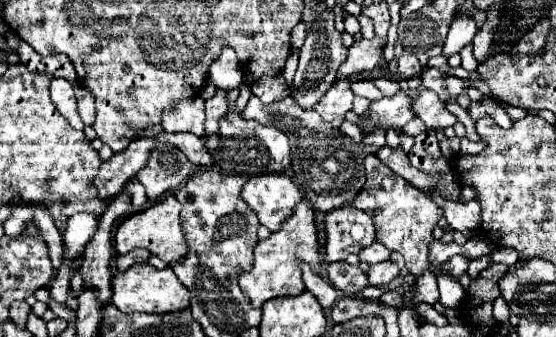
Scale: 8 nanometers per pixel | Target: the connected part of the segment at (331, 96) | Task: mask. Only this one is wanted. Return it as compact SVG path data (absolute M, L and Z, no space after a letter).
M338 80L318 102L318 108L314 108L326 122L330 122L332 126L340 126L344 120L344 114L348 110L352 110L352 100L354 100L354 92L350 90L350 82L348 80Z

